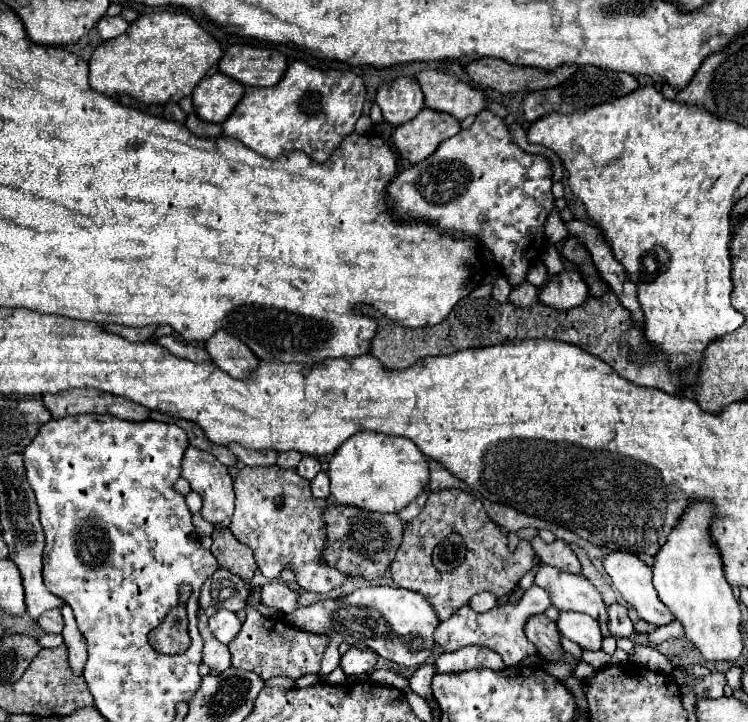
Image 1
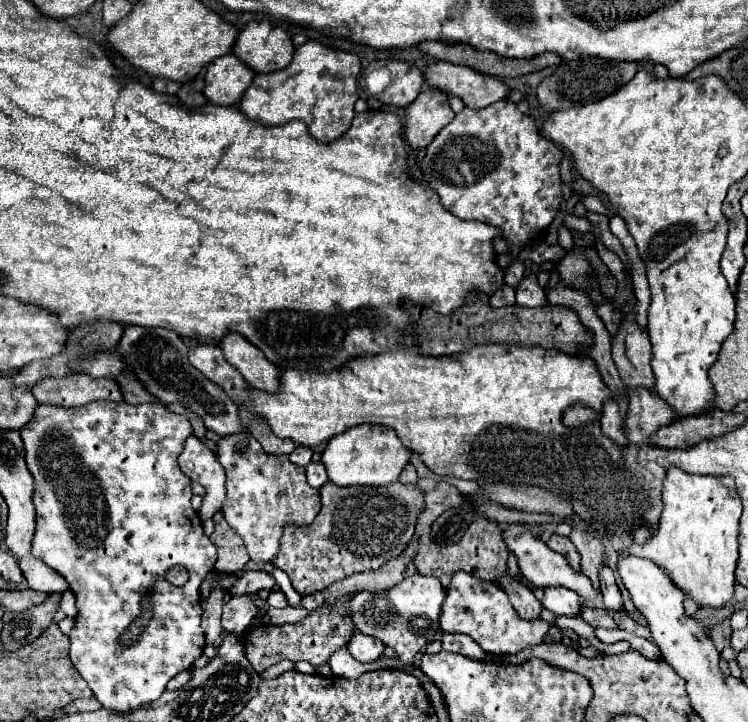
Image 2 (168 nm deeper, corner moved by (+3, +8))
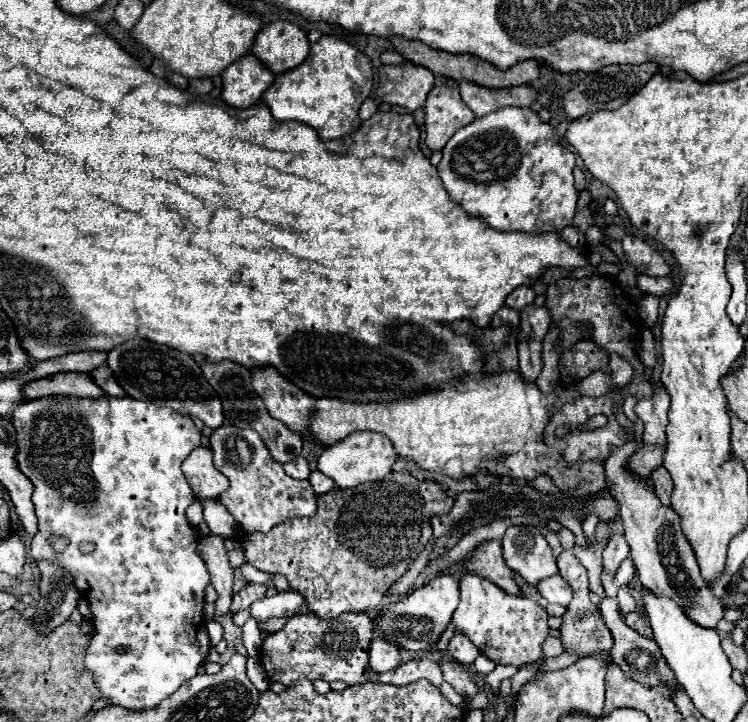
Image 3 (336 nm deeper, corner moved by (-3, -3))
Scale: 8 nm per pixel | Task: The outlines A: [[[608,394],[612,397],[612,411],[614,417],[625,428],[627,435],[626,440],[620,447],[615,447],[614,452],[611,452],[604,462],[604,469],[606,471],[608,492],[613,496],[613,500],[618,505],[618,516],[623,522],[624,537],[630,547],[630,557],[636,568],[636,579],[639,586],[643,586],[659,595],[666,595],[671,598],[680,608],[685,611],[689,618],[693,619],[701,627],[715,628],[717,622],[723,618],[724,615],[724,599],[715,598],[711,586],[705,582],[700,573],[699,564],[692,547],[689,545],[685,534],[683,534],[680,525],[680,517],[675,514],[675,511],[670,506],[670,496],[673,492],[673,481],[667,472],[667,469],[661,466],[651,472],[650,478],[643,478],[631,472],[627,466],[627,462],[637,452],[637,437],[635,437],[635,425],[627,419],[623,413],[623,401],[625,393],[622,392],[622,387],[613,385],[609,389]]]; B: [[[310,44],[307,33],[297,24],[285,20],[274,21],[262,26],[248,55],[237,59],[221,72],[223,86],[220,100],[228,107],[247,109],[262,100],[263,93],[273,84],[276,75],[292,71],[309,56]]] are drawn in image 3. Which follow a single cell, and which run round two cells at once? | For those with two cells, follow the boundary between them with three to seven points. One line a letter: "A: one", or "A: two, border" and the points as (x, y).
A: two, border (650, 478), (656, 498), (664, 506), (669, 506)
B: two, border (250, 54), (263, 64), (275, 75)

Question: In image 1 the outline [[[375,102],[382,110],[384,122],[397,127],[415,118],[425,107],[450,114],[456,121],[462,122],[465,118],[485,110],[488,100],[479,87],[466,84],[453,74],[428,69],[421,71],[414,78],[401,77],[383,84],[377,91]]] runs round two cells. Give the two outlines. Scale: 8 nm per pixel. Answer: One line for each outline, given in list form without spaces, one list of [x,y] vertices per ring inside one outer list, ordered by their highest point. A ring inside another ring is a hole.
[[[428,69],[414,78],[425,96],[425,107],[450,114],[458,122],[487,106],[488,100],[479,87],[466,84],[453,74]]]
[[[401,77],[383,84],[375,102],[382,110],[384,122],[394,127],[412,120],[425,108],[425,96],[413,77]]]

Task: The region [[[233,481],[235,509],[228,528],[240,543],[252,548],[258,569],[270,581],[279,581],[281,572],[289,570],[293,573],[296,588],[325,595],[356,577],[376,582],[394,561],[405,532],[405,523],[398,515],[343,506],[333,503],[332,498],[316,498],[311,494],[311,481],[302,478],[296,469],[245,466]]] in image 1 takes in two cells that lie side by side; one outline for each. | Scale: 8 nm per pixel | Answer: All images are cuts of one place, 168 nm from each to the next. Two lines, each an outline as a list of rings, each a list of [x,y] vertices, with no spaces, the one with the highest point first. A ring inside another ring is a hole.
[[[245,466],[233,481],[235,509],[228,528],[240,543],[252,548],[262,575],[279,581],[282,571],[292,571],[296,588],[321,595],[351,580],[349,574],[323,560],[329,545],[323,514],[333,504],[332,498],[314,497],[311,481],[302,478],[296,469]]]
[[[333,503],[324,512],[323,519],[329,538],[329,545],[323,554],[327,564],[349,574],[351,579],[362,577],[374,582],[389,570],[405,532],[405,523],[398,515],[384,515]]]

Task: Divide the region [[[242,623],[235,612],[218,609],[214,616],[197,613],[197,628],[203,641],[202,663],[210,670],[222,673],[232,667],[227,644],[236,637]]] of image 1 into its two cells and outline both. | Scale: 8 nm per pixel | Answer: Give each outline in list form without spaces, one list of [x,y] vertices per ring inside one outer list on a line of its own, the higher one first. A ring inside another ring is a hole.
[[[218,609],[208,620],[209,632],[222,644],[230,643],[236,637],[240,627],[242,627],[240,619],[231,610]]]
[[[200,611],[197,613],[197,628],[203,641],[202,663],[206,664],[210,670],[222,673],[232,667],[231,654],[227,644],[219,643],[209,632],[207,615]]]

